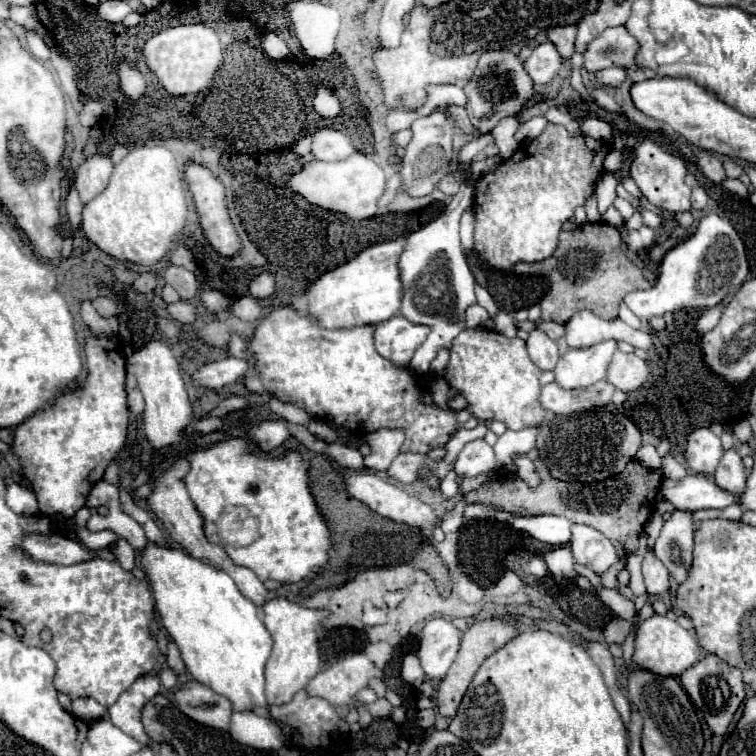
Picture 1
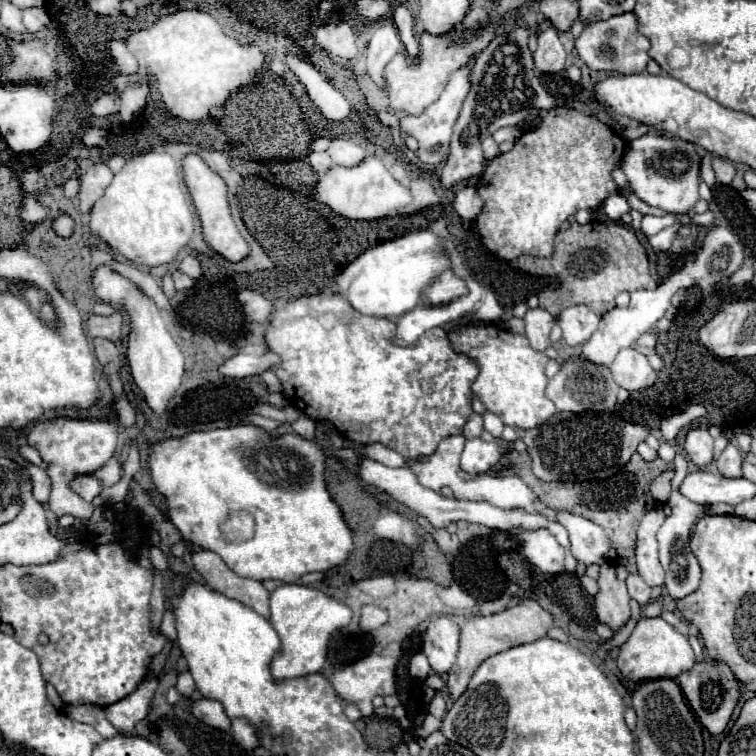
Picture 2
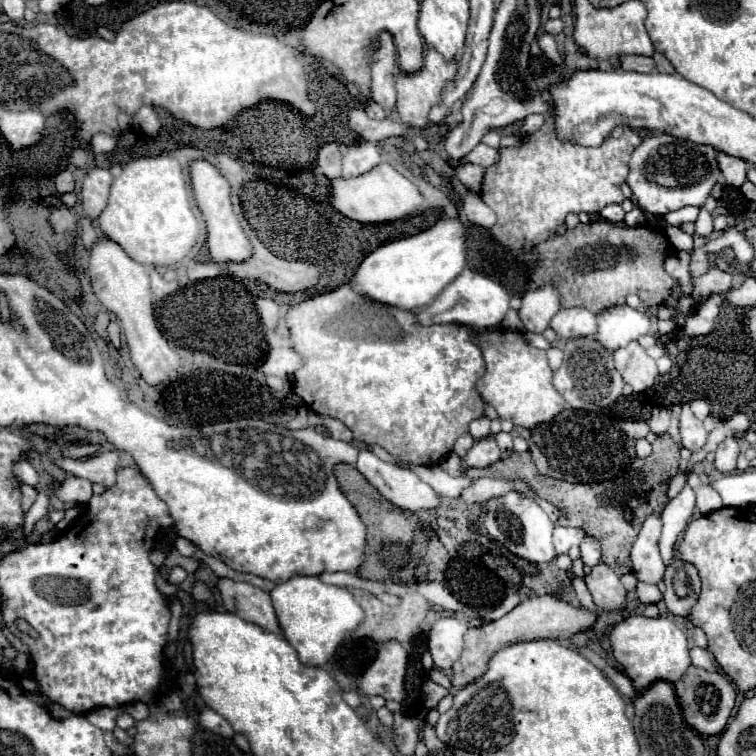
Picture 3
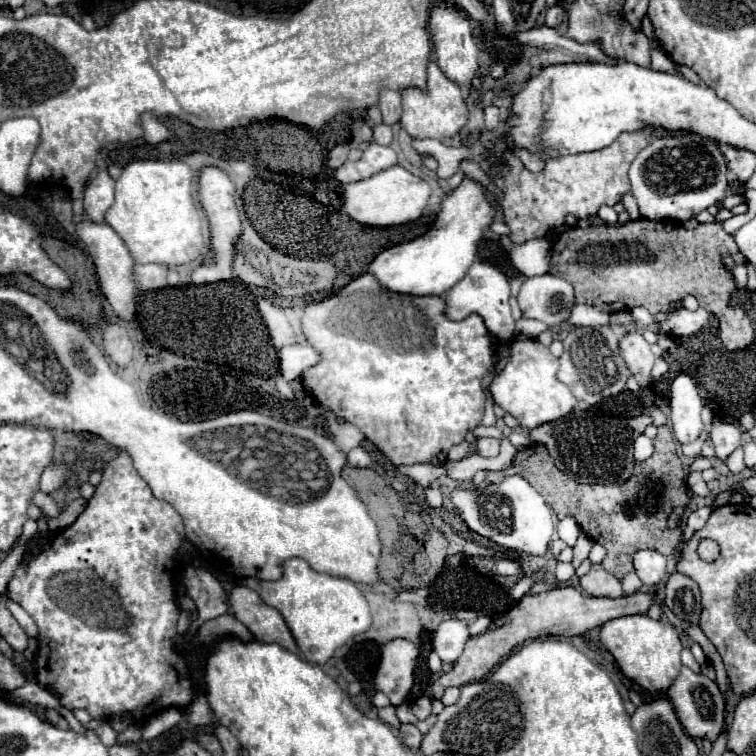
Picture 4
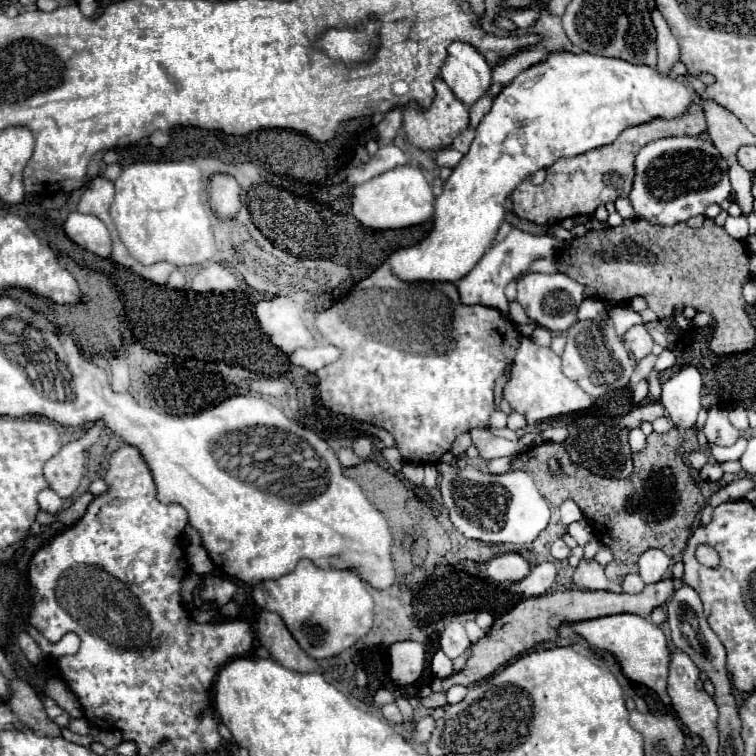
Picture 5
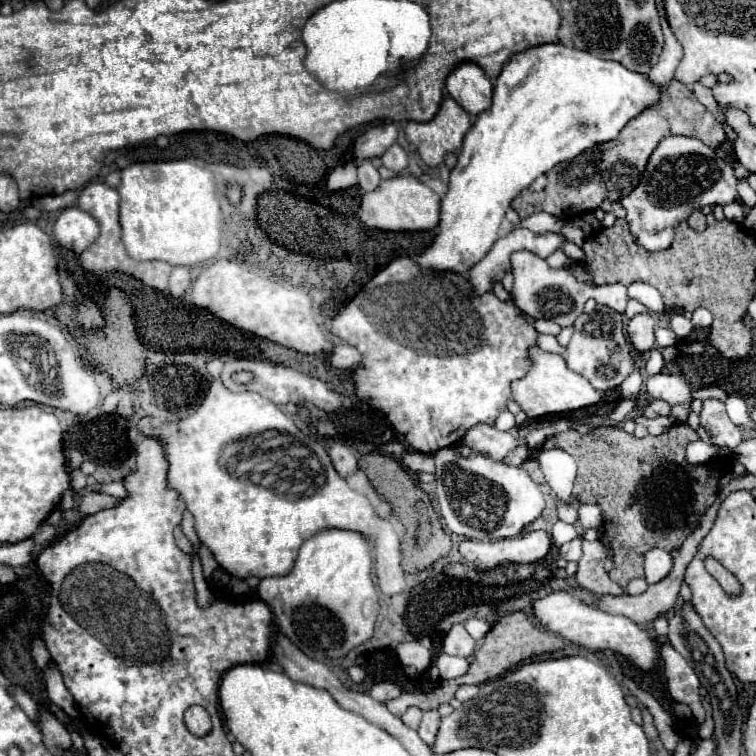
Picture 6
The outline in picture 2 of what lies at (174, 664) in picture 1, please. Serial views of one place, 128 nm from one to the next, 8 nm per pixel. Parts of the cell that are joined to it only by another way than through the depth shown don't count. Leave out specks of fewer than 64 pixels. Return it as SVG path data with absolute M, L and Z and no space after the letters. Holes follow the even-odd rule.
M166 610L166 612L164 612L160 630L164 632L166 638L170 638L170 640L176 638L176 618L174 618L174 612L172 612L172 610ZM184 672L184 674L178 676L176 690L178 690L184 698L190 698L190 696L192 696L192 692L196 690L196 686L194 686L194 680L192 680L192 676L190 676L188 672Z

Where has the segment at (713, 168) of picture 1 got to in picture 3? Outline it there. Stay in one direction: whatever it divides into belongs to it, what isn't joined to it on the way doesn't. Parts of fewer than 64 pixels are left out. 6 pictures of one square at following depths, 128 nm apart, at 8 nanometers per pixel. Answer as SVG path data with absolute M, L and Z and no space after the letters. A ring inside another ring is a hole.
M718 152L718 164L720 164L720 170L726 178L726 184L734 186L734 188L740 188L744 182L746 182L746 170L748 170L748 162L742 160L742 158L736 158L736 156L728 156L724 152Z

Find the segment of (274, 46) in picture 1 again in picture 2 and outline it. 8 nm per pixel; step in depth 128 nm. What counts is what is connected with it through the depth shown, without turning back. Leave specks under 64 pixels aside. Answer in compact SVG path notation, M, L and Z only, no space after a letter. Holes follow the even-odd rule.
M290 54L286 58L286 64L306 86L308 96L328 120L344 120L352 112L352 106L342 96L342 92L338 92L310 62L302 62L294 54Z

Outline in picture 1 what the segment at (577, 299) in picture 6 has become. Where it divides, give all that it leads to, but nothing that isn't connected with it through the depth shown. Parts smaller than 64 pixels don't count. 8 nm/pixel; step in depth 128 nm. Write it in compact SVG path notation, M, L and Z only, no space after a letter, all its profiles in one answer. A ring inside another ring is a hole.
M540 328L530 330L530 336L528 336L526 344L528 344L530 358L538 368L552 370L556 366L556 360L560 358L560 352L558 352L556 342L550 340L544 330L540 330Z

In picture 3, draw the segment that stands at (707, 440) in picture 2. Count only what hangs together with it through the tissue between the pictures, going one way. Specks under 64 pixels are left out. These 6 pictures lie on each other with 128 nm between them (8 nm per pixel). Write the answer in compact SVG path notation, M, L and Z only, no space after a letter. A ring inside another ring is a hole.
M682 404L682 414L680 414L680 436L682 436L682 446L696 452L706 444L708 432L702 424L702 420L698 420L692 410L690 404Z

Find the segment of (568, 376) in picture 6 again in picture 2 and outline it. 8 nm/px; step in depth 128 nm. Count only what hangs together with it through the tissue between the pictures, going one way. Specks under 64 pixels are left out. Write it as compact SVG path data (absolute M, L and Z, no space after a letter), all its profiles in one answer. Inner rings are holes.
M476 324L450 332L450 340L456 352L464 352L478 362L480 374L472 384L472 392L490 412L500 416L506 426L528 430L544 424L558 412L554 402L544 394L548 384L544 374L548 356L534 350L526 336L512 334L496 324Z

